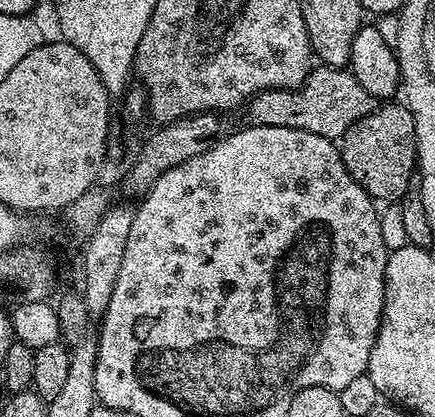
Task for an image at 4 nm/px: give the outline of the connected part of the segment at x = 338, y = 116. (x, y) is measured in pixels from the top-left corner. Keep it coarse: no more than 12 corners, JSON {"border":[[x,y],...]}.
{"border":[[318,65],[301,87],[245,104],[255,127],[338,141],[376,100],[349,69]]}

